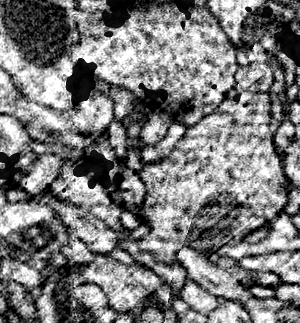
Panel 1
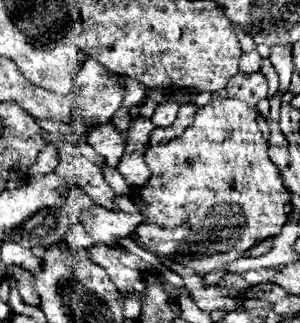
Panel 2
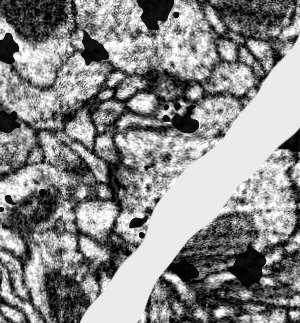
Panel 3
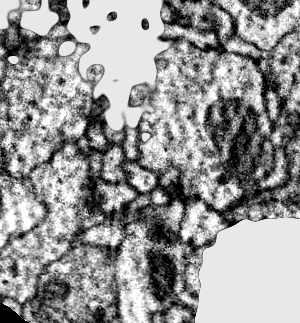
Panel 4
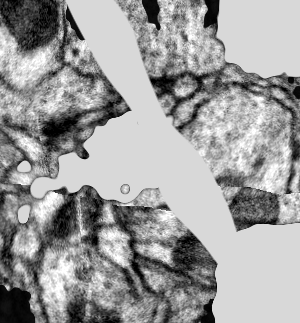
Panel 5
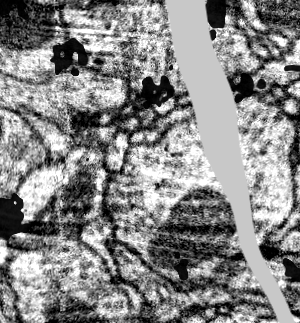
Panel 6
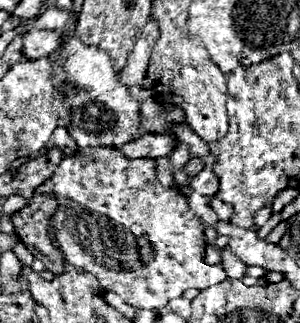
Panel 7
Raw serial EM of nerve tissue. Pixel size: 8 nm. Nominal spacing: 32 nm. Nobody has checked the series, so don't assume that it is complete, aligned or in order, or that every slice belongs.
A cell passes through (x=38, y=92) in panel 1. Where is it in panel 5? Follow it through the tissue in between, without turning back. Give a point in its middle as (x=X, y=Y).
(x=33, y=36)

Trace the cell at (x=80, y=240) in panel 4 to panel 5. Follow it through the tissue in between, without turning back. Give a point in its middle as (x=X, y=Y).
(x=35, y=149)

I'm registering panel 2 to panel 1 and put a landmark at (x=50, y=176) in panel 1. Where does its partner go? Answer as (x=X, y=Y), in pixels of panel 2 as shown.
(x=52, y=162)

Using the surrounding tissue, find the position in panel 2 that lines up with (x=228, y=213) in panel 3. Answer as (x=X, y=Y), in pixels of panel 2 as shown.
(x=221, y=196)

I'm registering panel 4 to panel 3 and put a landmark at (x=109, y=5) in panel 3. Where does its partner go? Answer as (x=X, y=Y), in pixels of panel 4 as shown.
(x=0, y=131)

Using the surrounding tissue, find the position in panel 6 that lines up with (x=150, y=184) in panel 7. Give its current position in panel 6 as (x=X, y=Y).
(x=149, y=153)

